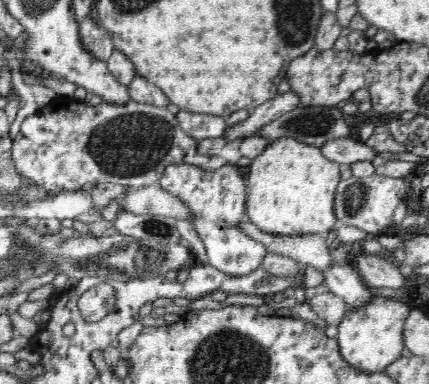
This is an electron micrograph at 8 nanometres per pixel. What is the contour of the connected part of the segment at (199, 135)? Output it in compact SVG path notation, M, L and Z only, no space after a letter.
M180 111L177 120L181 128L194 139L219 138L225 135L228 128L226 118L210 114L197 114L187 111Z

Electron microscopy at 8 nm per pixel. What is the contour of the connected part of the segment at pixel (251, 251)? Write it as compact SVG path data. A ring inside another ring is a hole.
M188 163L173 164L162 171L159 186L176 195L180 201L184 202L184 205L190 207L190 218L186 219L194 224L198 236L204 242L212 267L232 277L244 277L262 267L267 248L261 242L246 236L237 227L239 222L246 218L245 205L247 201L246 181L240 175L237 165L226 164L210 171Z

